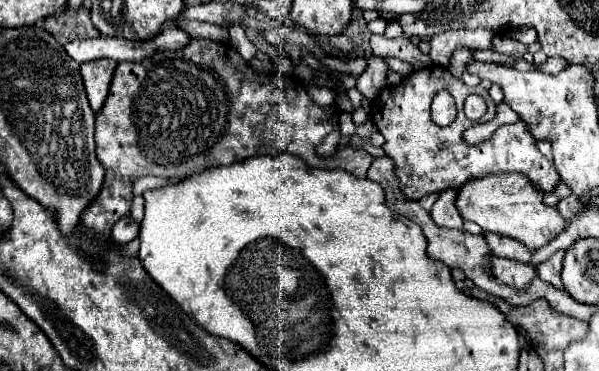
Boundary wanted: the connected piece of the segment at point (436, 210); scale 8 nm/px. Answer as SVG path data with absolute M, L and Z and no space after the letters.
M447 189L439 195L435 205L431 207L431 217L439 227L463 229L463 217L455 207L455 195L457 195L455 189Z

